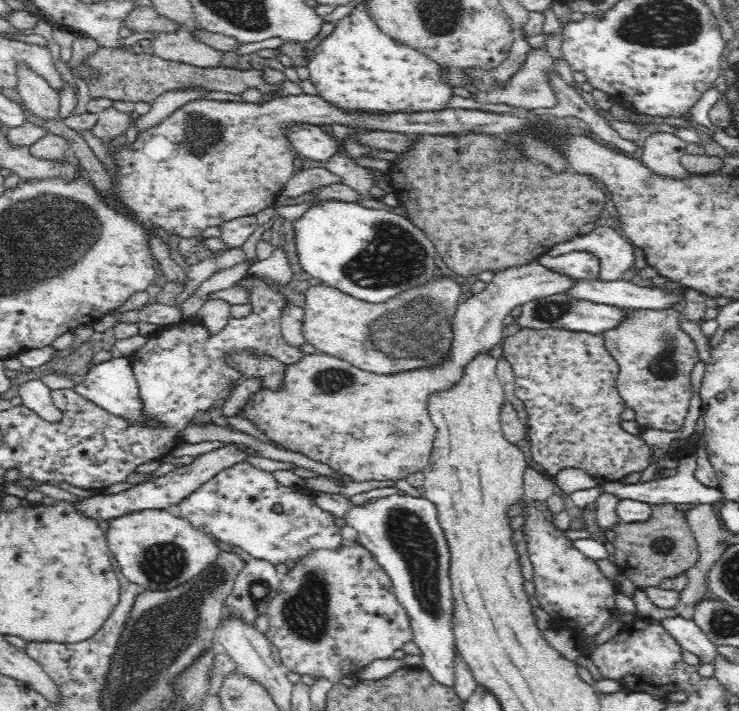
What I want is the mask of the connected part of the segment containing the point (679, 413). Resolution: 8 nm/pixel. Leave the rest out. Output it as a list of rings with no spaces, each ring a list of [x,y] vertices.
[[[628,306],[628,308],[618,307],[618,309],[622,309],[622,318],[618,320],[618,324],[616,324],[616,326],[612,326],[612,328],[606,328],[604,332],[600,332],[600,334],[598,334],[600,335],[600,339],[602,339],[604,349],[608,349],[608,353],[610,353],[612,358],[614,358],[614,361],[618,363],[618,370],[616,370],[616,374],[614,374],[614,385],[616,385],[618,393],[620,393],[620,396],[624,399],[626,406],[635,412],[636,422],[641,427],[650,426],[654,429],[669,432],[680,431],[686,423],[684,422],[684,418],[686,418],[686,412],[688,412],[688,402],[690,402],[690,398],[692,398],[690,372],[692,372],[692,368],[694,368],[695,364],[699,362],[696,343],[694,343],[692,338],[680,327],[682,318],[678,309],[675,309],[674,306],[670,306],[670,308],[665,308],[665,306],[660,306],[660,308],[634,308],[633,306]]]

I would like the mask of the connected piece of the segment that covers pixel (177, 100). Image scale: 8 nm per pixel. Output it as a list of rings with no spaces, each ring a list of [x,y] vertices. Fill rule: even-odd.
[[[176,90],[176,91],[164,91],[158,95],[158,98],[154,98],[150,105],[150,112],[148,114],[139,115],[139,118],[135,119],[136,128],[148,128],[148,126],[154,126],[158,120],[162,120],[166,114],[170,114],[172,110],[180,108],[182,104],[186,102],[194,102],[194,100],[202,100],[208,92],[204,90]]]

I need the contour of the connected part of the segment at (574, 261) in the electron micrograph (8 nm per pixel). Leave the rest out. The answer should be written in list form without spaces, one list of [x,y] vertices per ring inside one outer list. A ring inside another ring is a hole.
[[[572,250],[564,254],[540,254],[536,263],[545,269],[569,276],[570,278],[599,278],[598,268],[600,263],[594,255],[588,252]]]

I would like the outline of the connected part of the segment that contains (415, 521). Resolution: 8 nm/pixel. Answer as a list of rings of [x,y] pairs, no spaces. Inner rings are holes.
[[[406,490],[396,491],[394,496],[378,500],[372,504],[368,512],[366,506],[354,506],[346,497],[340,494],[316,493],[316,502],[320,508],[329,510],[334,518],[343,517],[348,525],[356,530],[366,530],[362,536],[362,546],[376,550],[372,552],[372,559],[379,565],[382,572],[386,572],[392,593],[396,601],[402,605],[408,625],[412,631],[412,642],[420,648],[422,664],[428,672],[442,684],[452,687],[452,666],[454,666],[454,635],[452,635],[452,589],[450,588],[450,551],[446,545],[444,531],[438,522],[436,506],[426,498],[414,498],[414,493]],[[406,492],[406,494],[400,494]],[[358,510],[366,510],[358,512]]]

